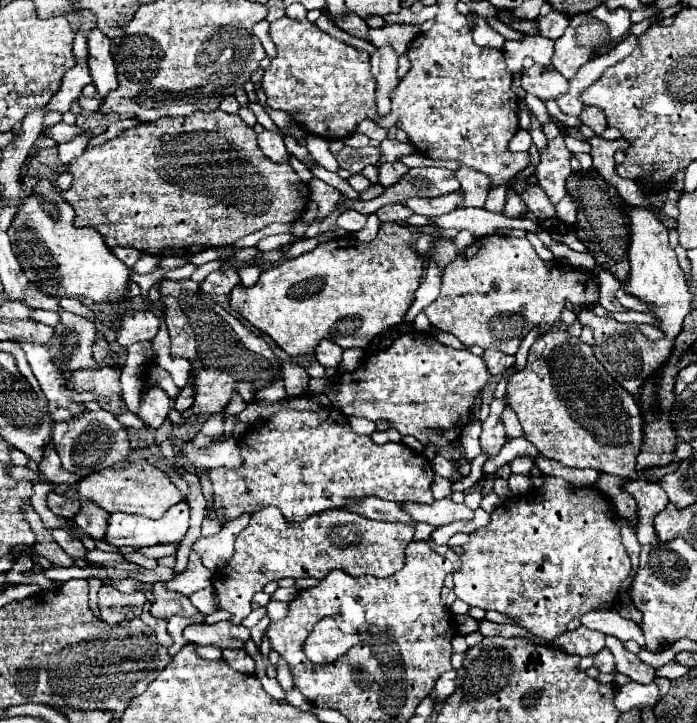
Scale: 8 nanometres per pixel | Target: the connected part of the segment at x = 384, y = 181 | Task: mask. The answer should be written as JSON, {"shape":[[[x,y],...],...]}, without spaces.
{"shape":[[[395,161],[395,163],[381,163],[381,165],[379,165],[379,183],[381,183],[383,187],[389,187],[389,185],[393,185],[405,171],[407,171],[407,167],[405,167],[403,163],[399,163],[399,161]]]}

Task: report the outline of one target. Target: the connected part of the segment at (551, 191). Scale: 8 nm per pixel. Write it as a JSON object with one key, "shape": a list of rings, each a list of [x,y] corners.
{"shape":[[[559,135],[557,139],[549,141],[549,145],[541,153],[541,161],[535,169],[539,187],[551,197],[553,203],[561,201],[567,195],[565,183],[567,183],[567,177],[571,175],[569,159],[571,159],[571,153],[565,147],[563,135]]]}

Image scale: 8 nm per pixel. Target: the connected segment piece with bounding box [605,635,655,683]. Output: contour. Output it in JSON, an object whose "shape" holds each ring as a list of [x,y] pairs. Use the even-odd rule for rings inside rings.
{"shape":[[[609,635],[607,637],[607,643],[605,643],[609,649],[611,649],[611,653],[615,655],[615,665],[617,665],[617,671],[619,673],[623,673],[623,675],[627,675],[627,677],[631,677],[633,681],[637,681],[637,683],[645,683],[645,681],[651,681],[655,675],[653,673],[643,673],[641,675],[641,665],[645,665],[643,661],[639,661],[637,659],[637,655],[633,655],[631,651],[627,651],[625,647],[623,647],[623,643],[619,641],[619,639],[615,639],[613,635]]]}

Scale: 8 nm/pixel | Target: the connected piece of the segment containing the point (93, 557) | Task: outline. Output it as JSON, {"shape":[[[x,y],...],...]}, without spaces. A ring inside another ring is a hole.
{"shape":[[[101,549],[89,551],[89,561],[91,563],[105,563],[105,561],[117,561],[117,563],[129,563],[121,553],[105,553]]]}

